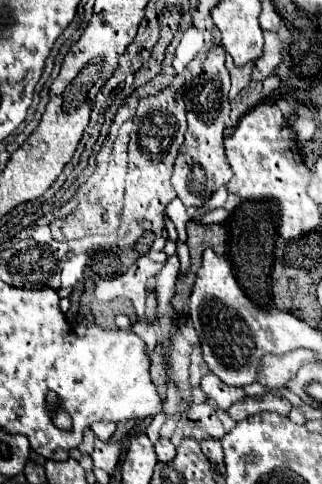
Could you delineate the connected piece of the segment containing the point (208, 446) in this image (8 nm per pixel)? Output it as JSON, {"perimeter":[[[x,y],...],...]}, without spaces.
{"perimeter":[[[204,440],[202,444],[202,452],[206,454],[206,458],[210,460],[210,462],[222,462],[224,460],[224,452],[222,452],[222,446],[220,446],[220,442],[218,440]]]}

